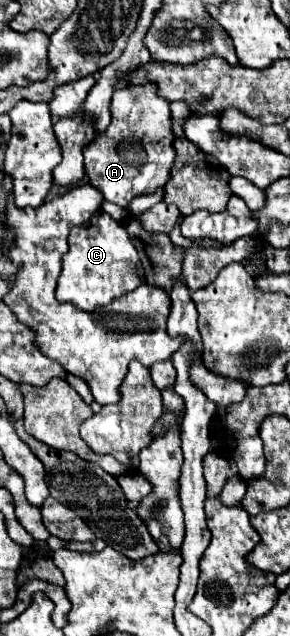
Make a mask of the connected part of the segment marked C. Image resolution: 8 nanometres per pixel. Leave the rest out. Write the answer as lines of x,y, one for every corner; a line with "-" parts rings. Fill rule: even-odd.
98,209
84,225
70,231
68,245
70,251
62,257
62,273
56,287
56,299
60,303
72,303
82,311
94,311
96,305
106,305
118,295
146,285
142,263
126,229
102,209

